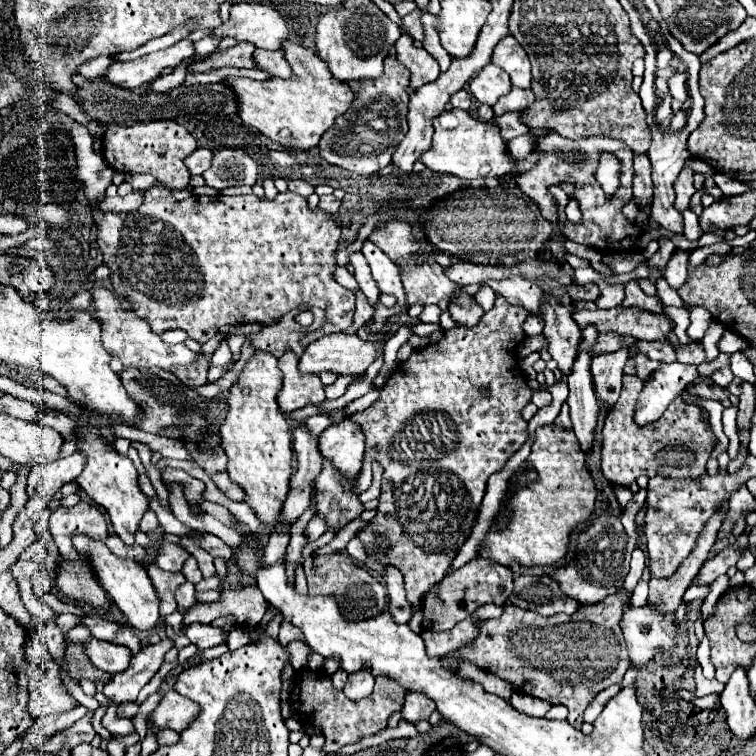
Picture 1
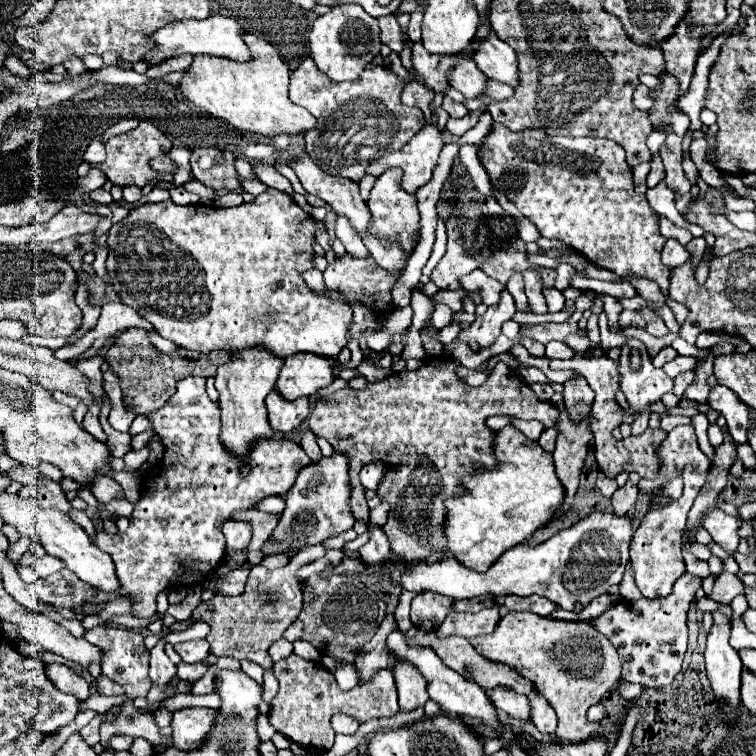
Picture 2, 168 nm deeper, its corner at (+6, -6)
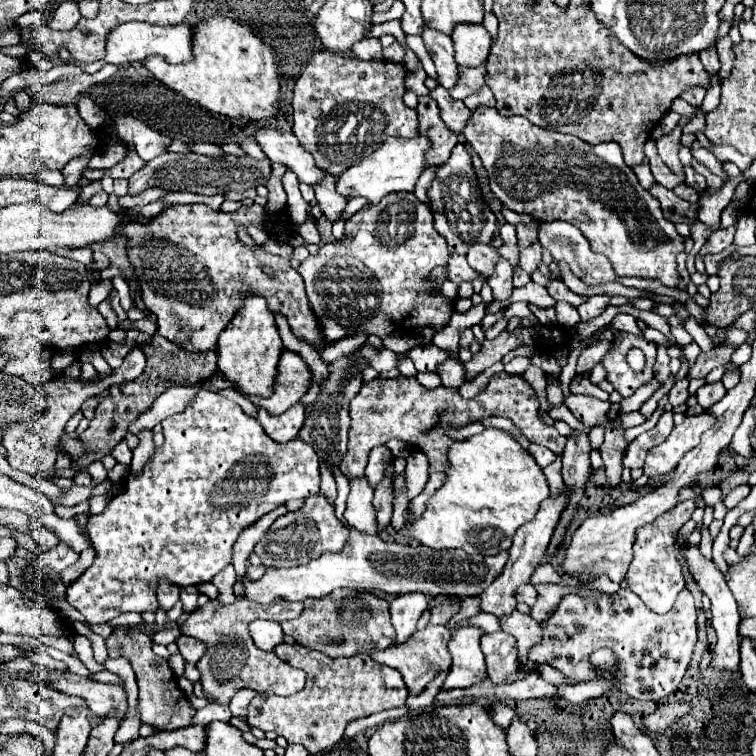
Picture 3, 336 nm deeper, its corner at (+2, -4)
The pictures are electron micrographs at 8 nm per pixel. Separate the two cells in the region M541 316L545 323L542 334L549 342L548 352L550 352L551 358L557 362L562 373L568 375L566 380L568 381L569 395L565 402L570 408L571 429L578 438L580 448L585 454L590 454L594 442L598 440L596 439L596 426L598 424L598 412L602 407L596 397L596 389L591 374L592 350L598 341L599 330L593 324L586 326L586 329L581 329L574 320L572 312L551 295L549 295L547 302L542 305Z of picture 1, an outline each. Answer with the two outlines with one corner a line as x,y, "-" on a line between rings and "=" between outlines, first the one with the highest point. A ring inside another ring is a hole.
551,295
542,305
541,316
545,323
542,334
549,342
548,352
562,373
567,375
577,357
581,328
574,320
572,312
=
593,324
586,326
586,329
581,329
581,341
578,347
577,357
574,358
574,364
570,373
567,374
566,380
568,381
569,395
566,403
569,406
570,420
572,422
572,431
576,434
580,448
585,454
590,454
592,446
596,439
596,426
598,424
598,417
602,404
596,397
596,389
594,388
594,381
591,374
591,357
592,350
595,348
596,341
599,338
599,330

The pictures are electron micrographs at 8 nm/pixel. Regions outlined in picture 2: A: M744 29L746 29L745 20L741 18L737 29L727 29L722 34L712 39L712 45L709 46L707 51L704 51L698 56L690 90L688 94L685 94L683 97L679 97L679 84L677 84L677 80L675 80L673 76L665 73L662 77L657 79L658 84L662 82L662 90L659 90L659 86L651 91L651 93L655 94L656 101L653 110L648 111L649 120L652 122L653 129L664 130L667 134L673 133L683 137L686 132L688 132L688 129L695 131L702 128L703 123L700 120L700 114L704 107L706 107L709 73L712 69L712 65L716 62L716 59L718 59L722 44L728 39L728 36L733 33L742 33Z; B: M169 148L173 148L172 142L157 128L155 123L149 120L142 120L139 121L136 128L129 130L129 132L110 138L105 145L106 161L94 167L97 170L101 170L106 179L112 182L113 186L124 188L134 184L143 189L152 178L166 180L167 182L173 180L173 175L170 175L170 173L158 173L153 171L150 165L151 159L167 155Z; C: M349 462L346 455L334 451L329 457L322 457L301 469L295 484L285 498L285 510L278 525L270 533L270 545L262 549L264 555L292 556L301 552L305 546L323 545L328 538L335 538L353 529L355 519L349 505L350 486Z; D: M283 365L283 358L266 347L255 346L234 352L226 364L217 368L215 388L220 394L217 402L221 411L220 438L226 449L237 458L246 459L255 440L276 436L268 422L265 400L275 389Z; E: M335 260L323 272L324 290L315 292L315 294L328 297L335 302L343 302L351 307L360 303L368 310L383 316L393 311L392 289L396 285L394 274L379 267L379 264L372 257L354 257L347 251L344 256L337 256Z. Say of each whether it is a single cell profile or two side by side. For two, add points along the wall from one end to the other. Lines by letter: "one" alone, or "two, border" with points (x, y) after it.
A: two, border (679, 97), (676, 105), (688, 117), (689, 128)
B: one
C: one
D: one
E: one

